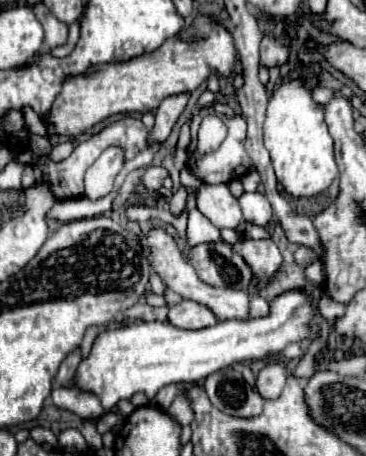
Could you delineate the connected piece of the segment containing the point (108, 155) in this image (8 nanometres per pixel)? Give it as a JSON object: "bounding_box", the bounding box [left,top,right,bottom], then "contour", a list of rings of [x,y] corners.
{"bounding_box":[84,147,124,201],"contour":[[[108,147],[86,171],[84,197],[88,197],[90,201],[106,197],[114,189],[114,179],[122,167],[124,167],[124,151],[120,147]]]}

